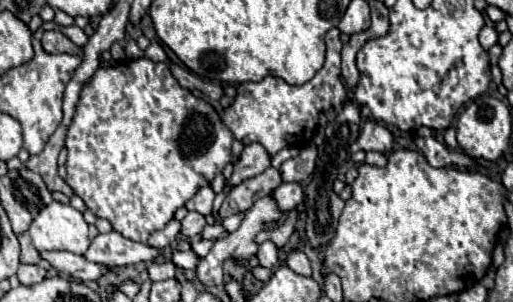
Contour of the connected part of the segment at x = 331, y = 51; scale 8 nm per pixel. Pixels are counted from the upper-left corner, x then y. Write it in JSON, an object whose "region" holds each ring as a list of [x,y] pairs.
{"region":[[[331,28],[325,36],[327,58],[323,68],[303,86],[291,86],[281,78],[265,76],[261,82],[243,82],[237,86],[233,104],[221,112],[223,124],[233,132],[233,138],[245,146],[259,142],[265,146],[269,156],[275,156],[285,146],[305,148],[311,144],[315,130],[319,126],[319,116],[329,108],[341,108],[347,100],[347,86],[341,80],[341,48],[339,30]]]}

